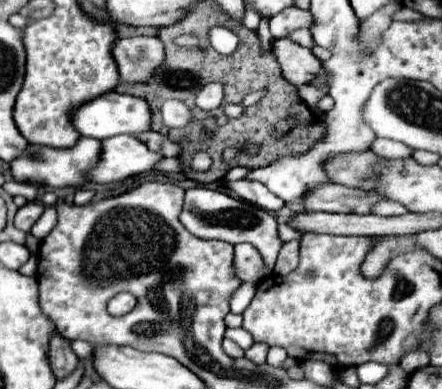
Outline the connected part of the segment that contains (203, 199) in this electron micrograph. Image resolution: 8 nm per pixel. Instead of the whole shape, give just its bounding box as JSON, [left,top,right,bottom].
[179,187,283,267]

